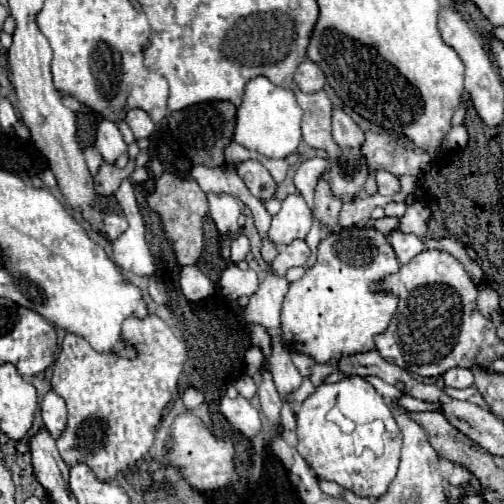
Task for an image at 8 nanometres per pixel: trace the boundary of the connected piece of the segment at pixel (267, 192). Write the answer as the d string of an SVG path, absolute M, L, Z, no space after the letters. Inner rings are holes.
M244 160L244 162L238 162L234 168L236 168L236 174L242 178L242 182L246 184L246 188L260 202L268 202L270 198L274 198L276 182L258 160Z

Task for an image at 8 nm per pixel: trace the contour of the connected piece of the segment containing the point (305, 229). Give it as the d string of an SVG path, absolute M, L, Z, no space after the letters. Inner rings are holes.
M290 194L282 202L282 210L272 218L268 238L274 244L288 244L296 238L304 240L312 228L312 214L300 194Z

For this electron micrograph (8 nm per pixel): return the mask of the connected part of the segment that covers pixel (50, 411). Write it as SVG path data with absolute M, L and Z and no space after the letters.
M50 390L40 408L42 408L42 418L44 418L44 428L54 438L60 438L60 434L64 434L64 426L66 426L66 404L64 404L64 400L56 392Z

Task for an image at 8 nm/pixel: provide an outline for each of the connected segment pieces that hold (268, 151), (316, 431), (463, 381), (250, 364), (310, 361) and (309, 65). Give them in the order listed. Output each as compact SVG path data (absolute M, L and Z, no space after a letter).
M264 76L252 78L246 84L244 100L238 108L234 142L238 142L248 150L256 150L268 158L286 158L288 154L296 152L302 140L300 120L302 120L302 108L296 104L292 90L280 88Z
M348 376L336 384L322 384L318 390L308 396L298 414L298 454L312 466L318 478L332 480L340 484L346 490L352 490L356 496L366 498L380 498L386 494L390 482L396 476L398 462L400 462L400 446L402 446L402 434L396 426L396 420L392 416L390 406L386 400L360 376Z
M452 368L448 372L444 372L444 382L446 386L452 386L452 388L468 388L472 384L472 374L464 368Z
M252 346L252 348L246 352L246 374L248 374L248 376L254 376L260 368L262 368L262 352Z
M292 352L292 362L294 362L294 366L300 370L302 376L308 376L308 374L310 374L310 368L316 364L314 358L310 358L310 356L306 356L306 354L300 354L300 352Z
M304 60L304 62L298 66L296 74L294 74L294 82L296 82L296 86L298 86L302 92L312 94L312 92L324 88L326 78L324 78L322 70L320 70L312 60Z

